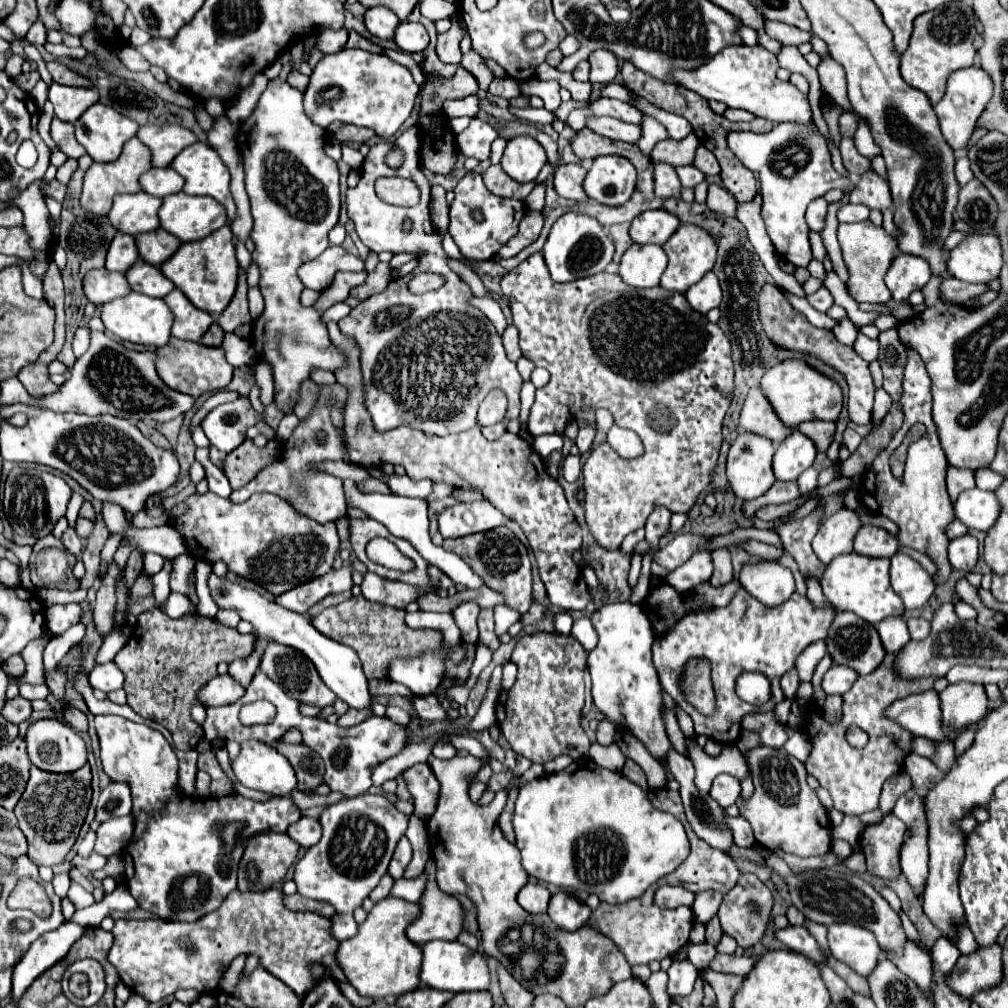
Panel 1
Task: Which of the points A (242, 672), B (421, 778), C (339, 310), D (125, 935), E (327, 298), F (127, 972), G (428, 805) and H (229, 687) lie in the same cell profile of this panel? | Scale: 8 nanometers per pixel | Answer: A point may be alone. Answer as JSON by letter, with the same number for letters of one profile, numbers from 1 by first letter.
{"A":1,"B":2,"C":3,"D":4,"E":5,"F":4,"G":2,"H":6}

